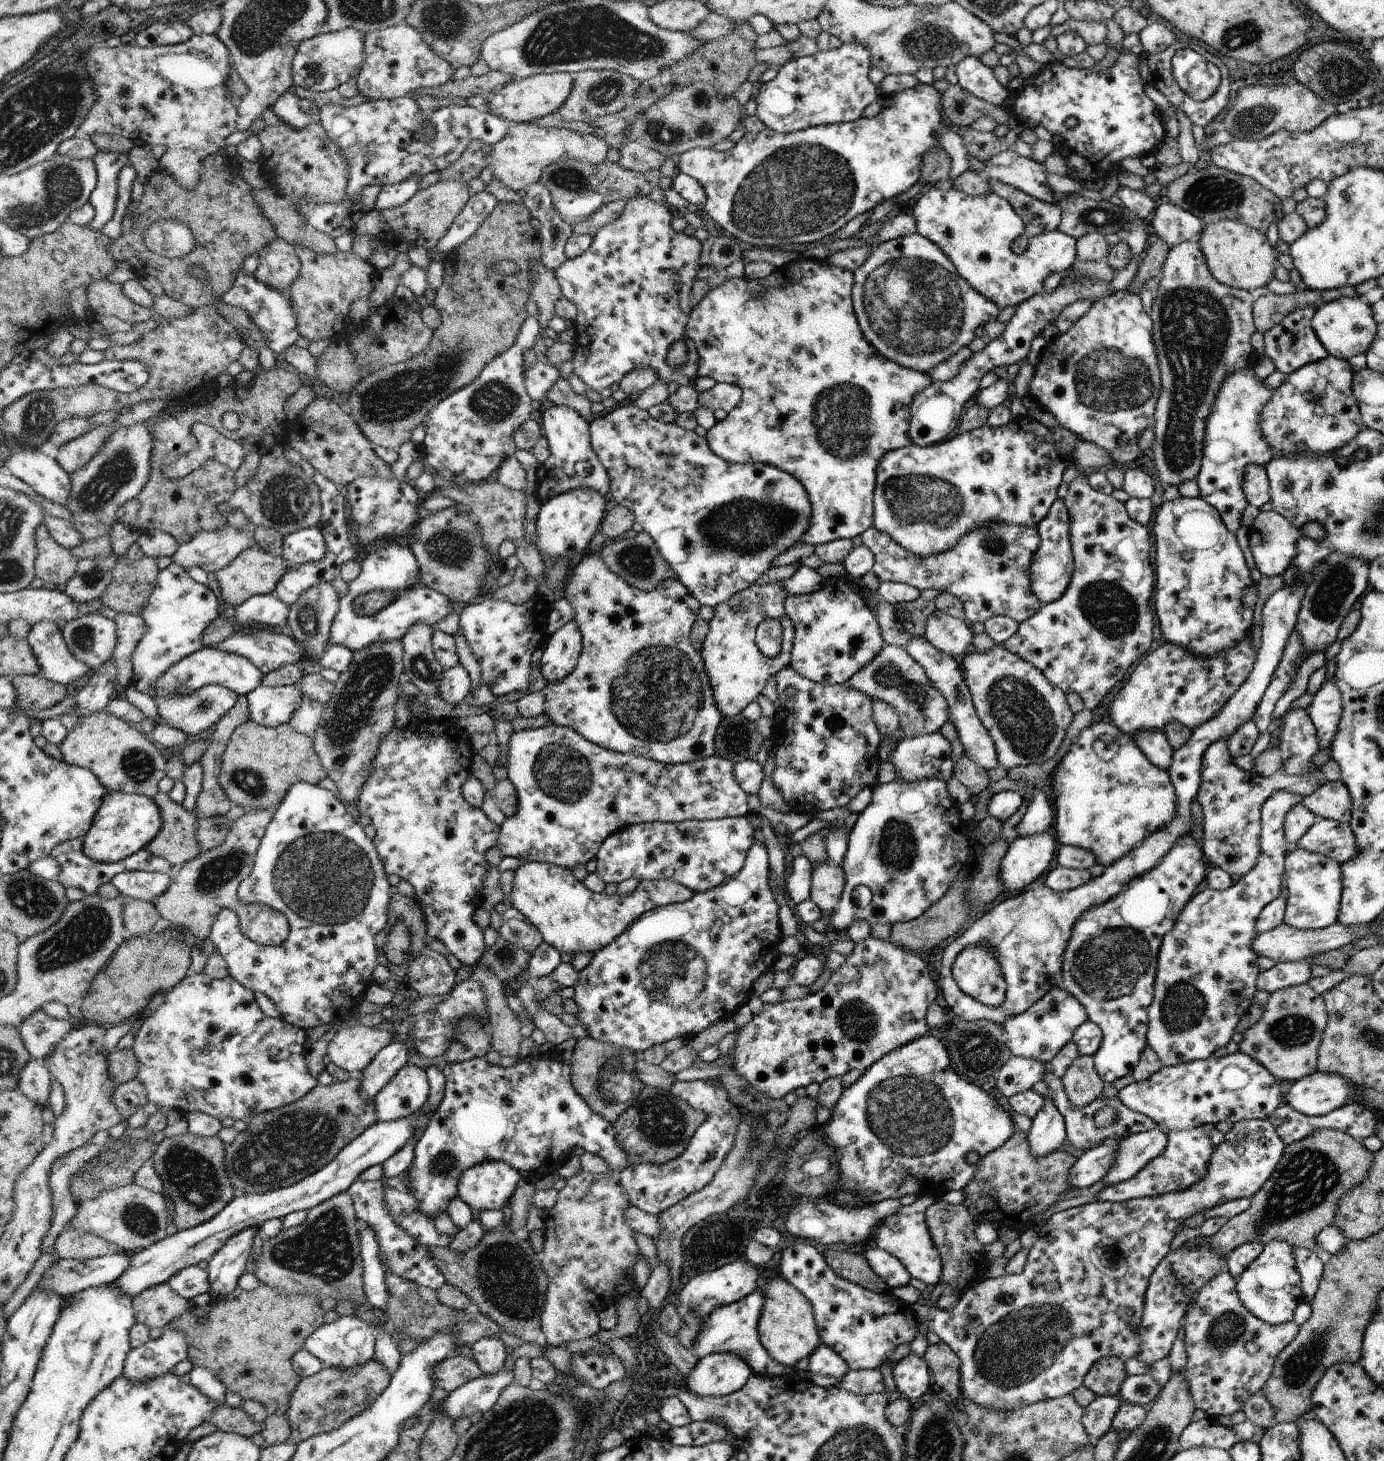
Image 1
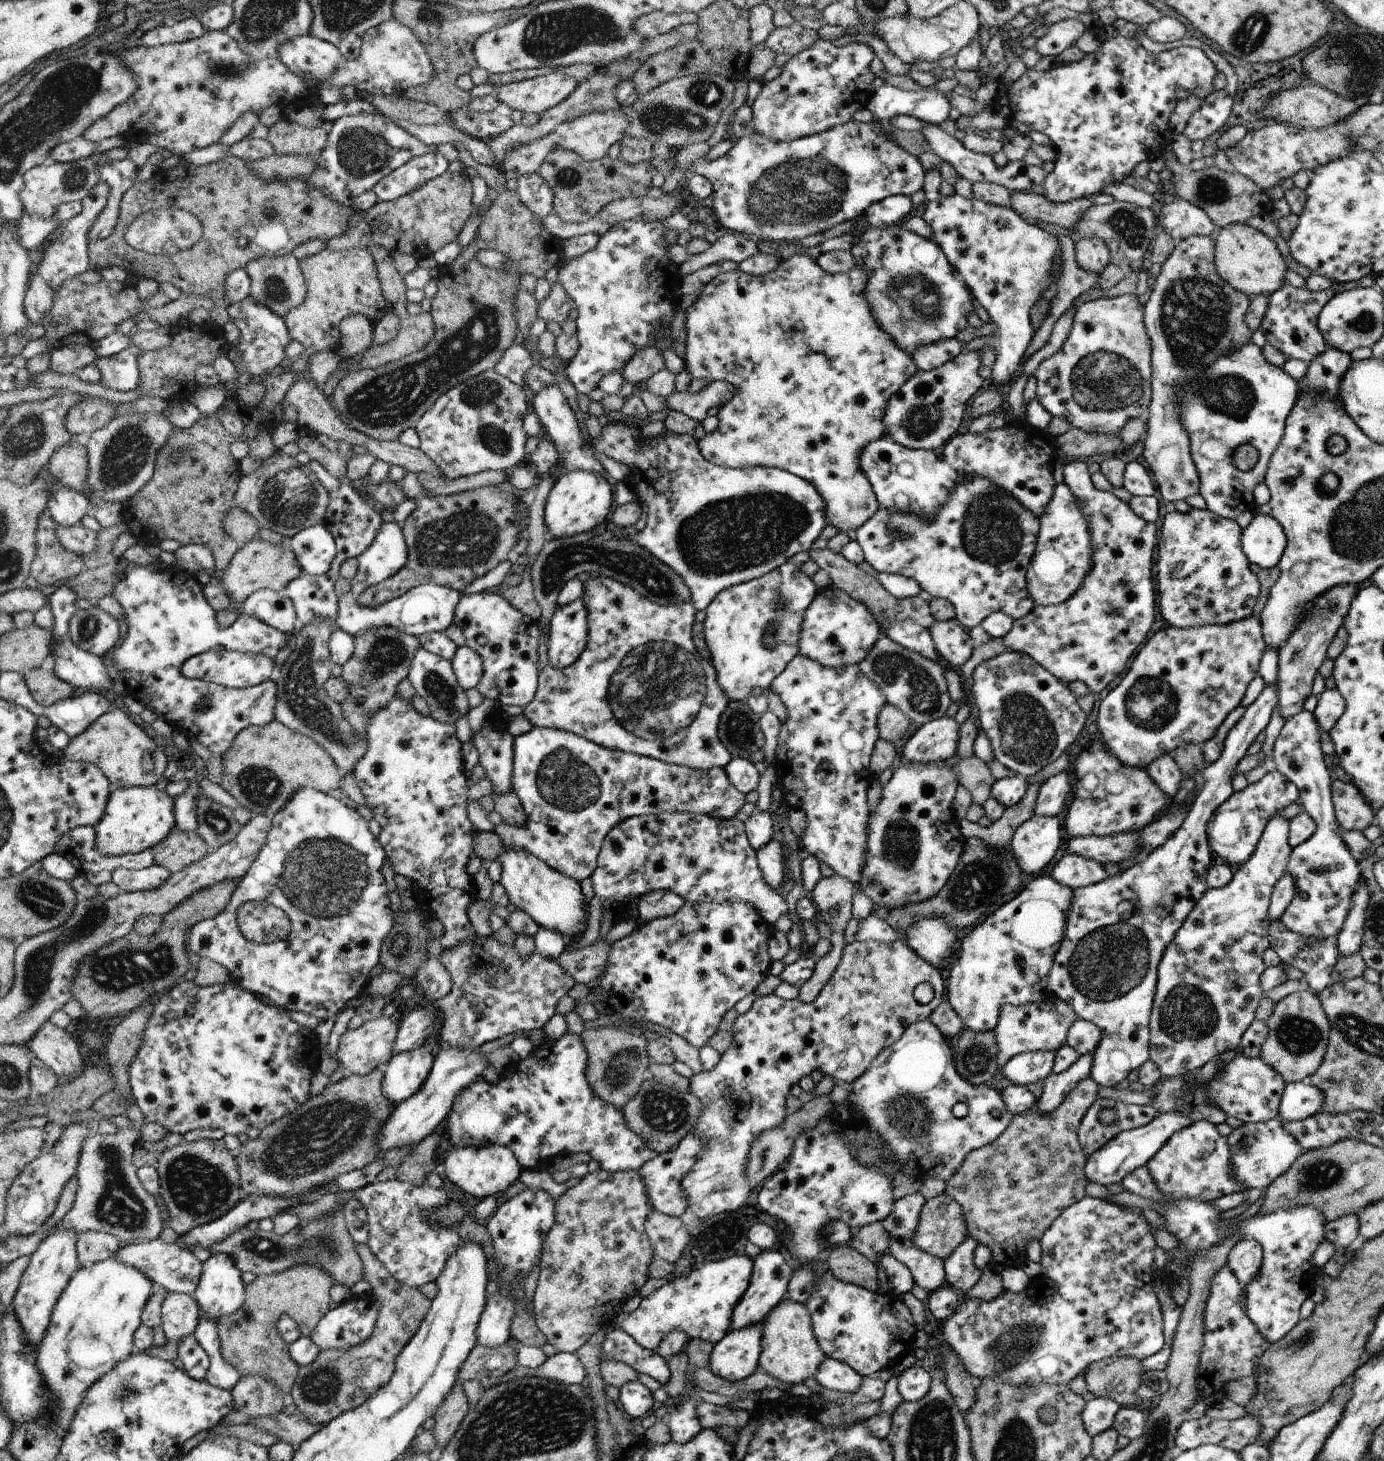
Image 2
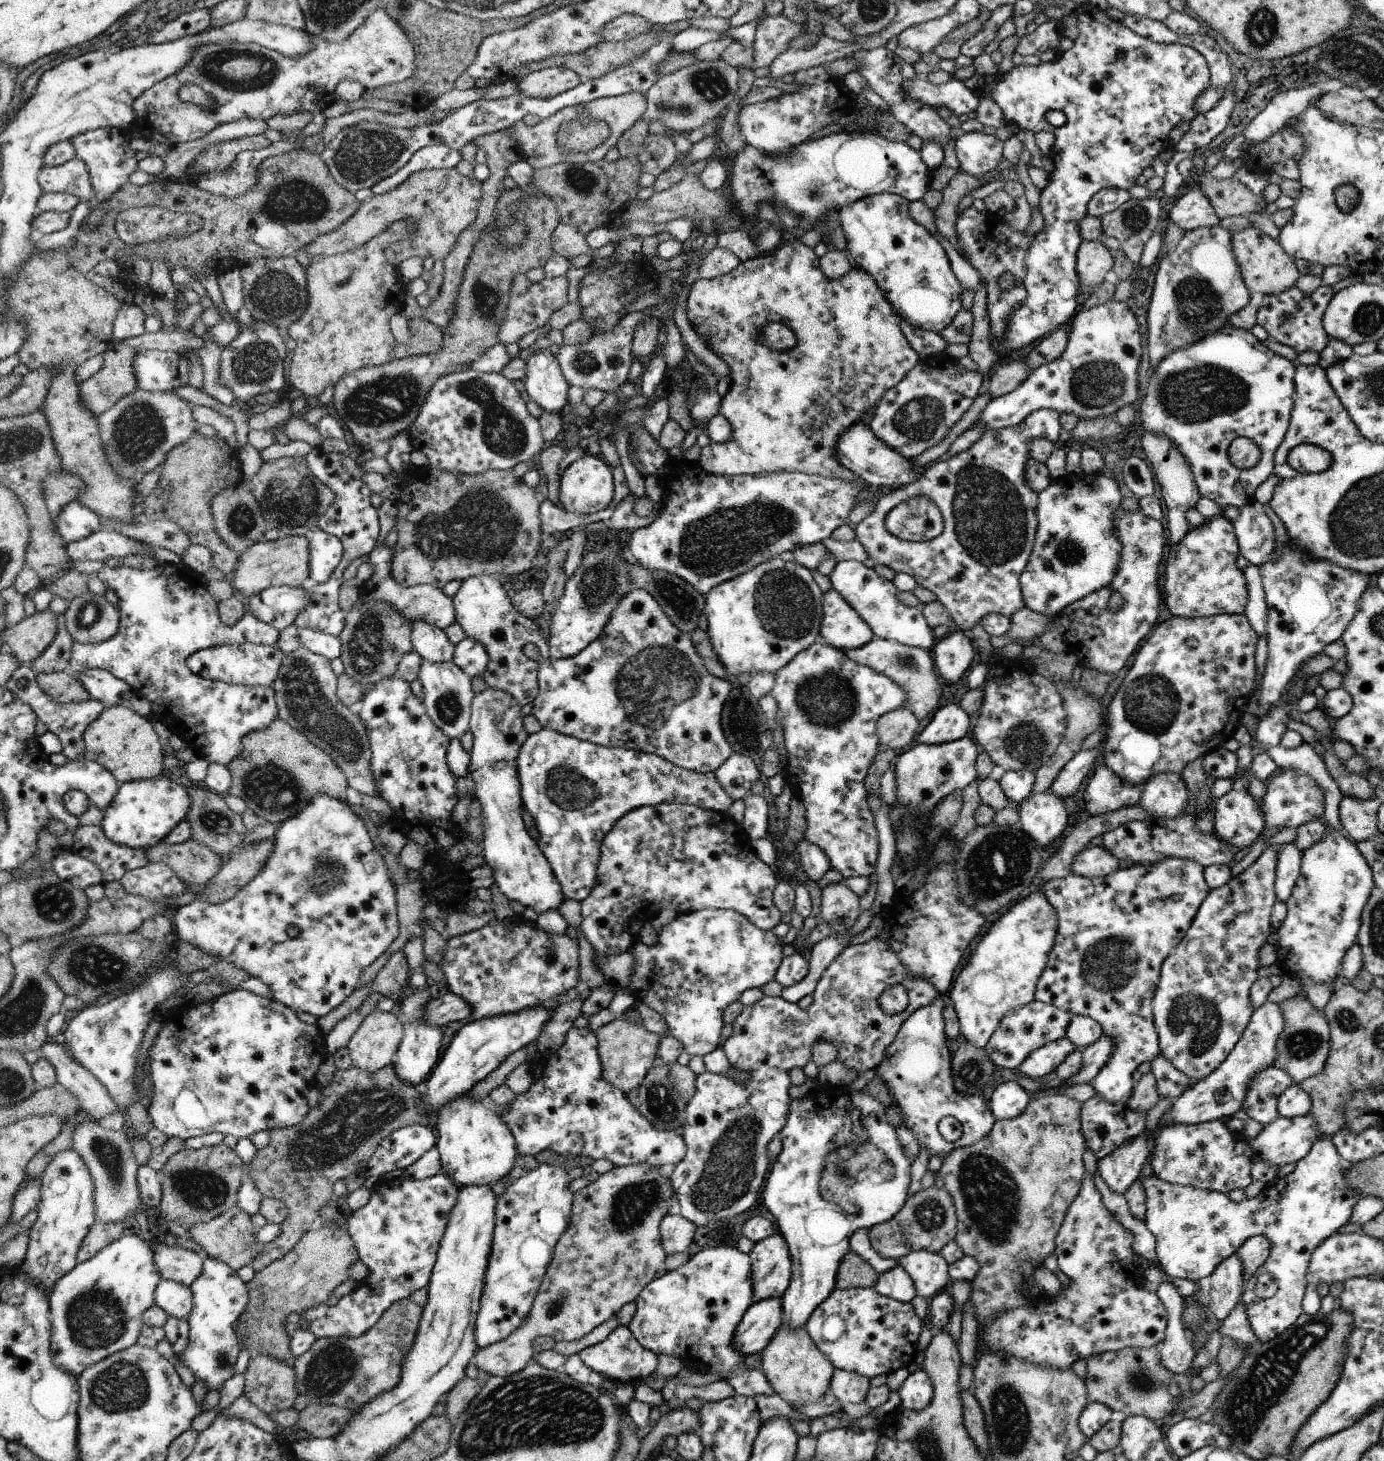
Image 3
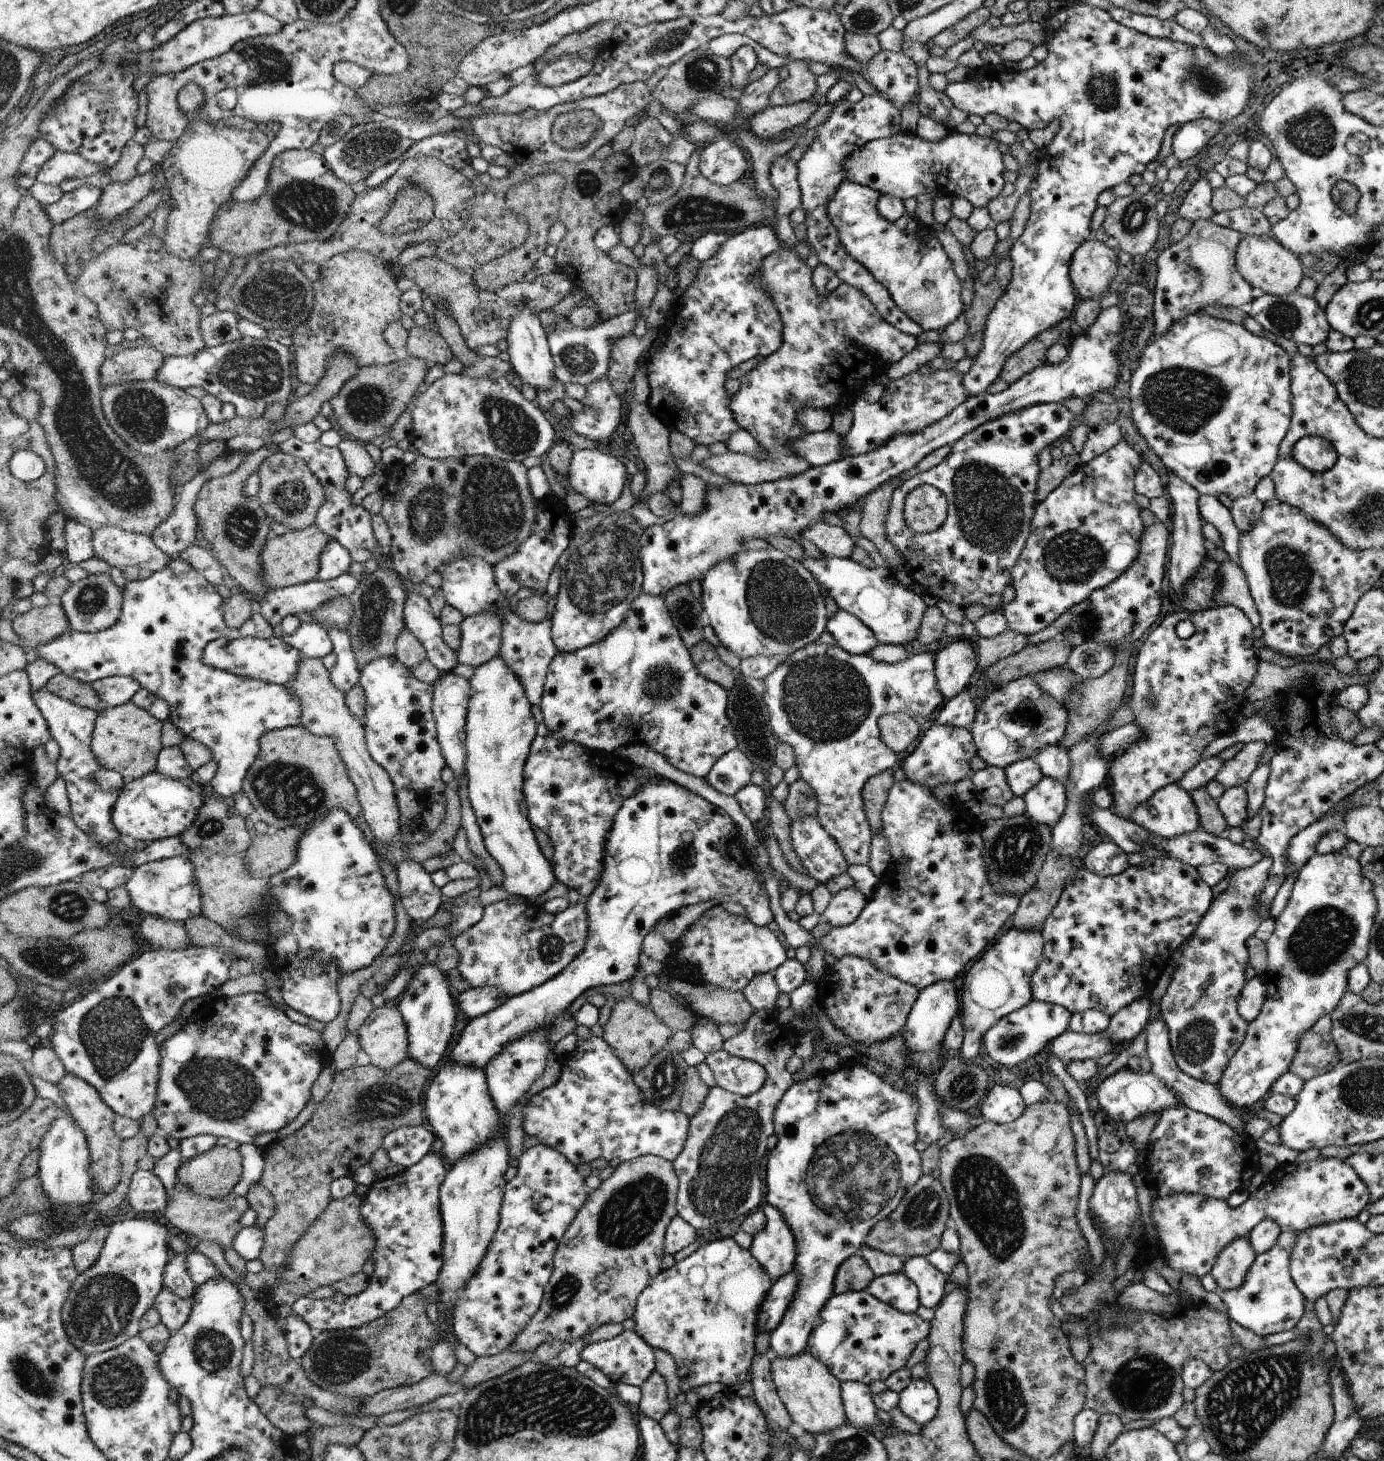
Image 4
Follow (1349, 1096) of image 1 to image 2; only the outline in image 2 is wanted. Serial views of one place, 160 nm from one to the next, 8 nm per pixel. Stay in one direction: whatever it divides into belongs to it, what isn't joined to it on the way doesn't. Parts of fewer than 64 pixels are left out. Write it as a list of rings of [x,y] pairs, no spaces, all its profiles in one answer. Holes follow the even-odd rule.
[[[1308,1081],[1286,1084],[1280,1100],[1278,1119],[1280,1122],[1302,1121],[1322,1110],[1324,1092]]]

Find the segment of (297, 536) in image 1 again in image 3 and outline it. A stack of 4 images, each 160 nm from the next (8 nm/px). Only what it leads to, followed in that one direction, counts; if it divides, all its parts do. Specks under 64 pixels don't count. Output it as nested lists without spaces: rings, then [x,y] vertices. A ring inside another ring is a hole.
[[[312,531],[307,535],[311,542],[311,575],[309,582],[324,584],[340,565],[343,547],[340,540],[324,531]]]

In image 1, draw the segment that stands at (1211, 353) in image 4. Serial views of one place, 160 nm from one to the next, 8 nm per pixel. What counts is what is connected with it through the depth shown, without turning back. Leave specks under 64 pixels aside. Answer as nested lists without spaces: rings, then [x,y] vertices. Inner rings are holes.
[[[1240,368],[1222,380],[1222,386],[1214,398],[1210,414],[1204,428],[1204,449],[1202,450],[1201,470],[1196,478],[1199,497],[1216,508],[1222,522],[1230,532],[1236,533],[1241,527],[1244,510],[1249,506],[1242,485],[1246,465],[1268,465],[1273,458],[1272,448],[1260,430],[1262,412],[1276,394],[1265,380],[1256,377],[1252,368]]]

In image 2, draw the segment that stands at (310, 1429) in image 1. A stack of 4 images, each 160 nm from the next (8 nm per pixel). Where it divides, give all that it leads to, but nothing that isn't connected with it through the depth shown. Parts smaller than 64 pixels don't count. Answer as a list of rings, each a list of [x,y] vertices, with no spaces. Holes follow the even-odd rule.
[[[355,1244],[355,1250],[364,1266],[364,1279],[373,1289],[373,1298],[380,1301],[379,1319],[374,1324],[375,1332],[366,1342],[352,1348],[328,1348],[322,1350],[307,1366],[299,1366],[299,1377],[290,1392],[288,1401],[296,1405],[296,1412],[308,1422],[328,1425],[347,1411],[360,1407],[369,1398],[387,1387],[395,1375],[395,1361],[410,1341],[416,1336],[427,1313],[431,1311],[431,1301],[418,1288],[404,1286],[396,1282],[390,1272],[370,1251],[367,1244]]]

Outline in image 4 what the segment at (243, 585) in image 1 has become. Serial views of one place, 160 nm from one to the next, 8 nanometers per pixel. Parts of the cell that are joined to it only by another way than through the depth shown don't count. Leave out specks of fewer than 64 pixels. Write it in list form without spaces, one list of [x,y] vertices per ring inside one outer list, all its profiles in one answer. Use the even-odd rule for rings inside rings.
[[[316,524],[297,531],[291,530],[286,534],[268,540],[267,546],[263,548],[263,552],[260,554],[265,586],[270,589],[281,589],[298,583],[316,581],[322,552],[324,552],[330,540],[332,538],[322,532]]]

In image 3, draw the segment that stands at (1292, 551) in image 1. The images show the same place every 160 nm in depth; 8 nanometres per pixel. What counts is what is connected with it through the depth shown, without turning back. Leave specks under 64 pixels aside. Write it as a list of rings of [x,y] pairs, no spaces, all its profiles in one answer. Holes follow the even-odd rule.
[[[1257,501],[1240,509],[1240,516],[1233,523],[1240,555],[1250,564],[1260,566],[1274,553],[1275,529]]]

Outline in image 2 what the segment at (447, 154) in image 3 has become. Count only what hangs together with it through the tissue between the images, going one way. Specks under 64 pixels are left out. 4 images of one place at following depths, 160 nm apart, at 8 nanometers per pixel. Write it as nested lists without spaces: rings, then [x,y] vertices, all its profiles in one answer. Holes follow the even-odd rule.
[[[430,152],[423,156],[416,156],[403,167],[399,167],[392,175],[386,176],[373,191],[378,201],[390,201],[401,198],[420,186],[424,186],[428,180],[437,178],[447,171],[449,161],[439,152]]]

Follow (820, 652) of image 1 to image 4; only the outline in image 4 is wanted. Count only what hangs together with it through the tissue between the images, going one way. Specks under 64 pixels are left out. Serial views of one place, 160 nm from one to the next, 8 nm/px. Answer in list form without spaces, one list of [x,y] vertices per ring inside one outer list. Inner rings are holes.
[[[840,608],[828,623],[828,632],[841,649],[853,655],[869,654],[880,643],[864,621]]]

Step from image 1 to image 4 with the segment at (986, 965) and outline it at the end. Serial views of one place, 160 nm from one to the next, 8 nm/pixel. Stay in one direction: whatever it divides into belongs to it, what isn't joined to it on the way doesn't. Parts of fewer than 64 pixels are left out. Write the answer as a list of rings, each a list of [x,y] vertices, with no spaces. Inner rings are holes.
[[[1035,998],[1026,1007],[1019,1008],[1010,1015],[1000,1019],[990,1031],[983,1036],[984,1050],[994,1062],[1012,1069],[1020,1062],[1044,1054],[1052,1039],[1058,1038],[1069,1029],[1069,1019],[1073,1014],[1060,1005],[1043,1003]]]

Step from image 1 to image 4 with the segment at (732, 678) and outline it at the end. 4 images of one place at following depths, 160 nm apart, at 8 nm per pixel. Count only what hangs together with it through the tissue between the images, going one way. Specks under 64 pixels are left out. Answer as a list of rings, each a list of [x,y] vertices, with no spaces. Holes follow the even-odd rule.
[[[744,549],[730,561],[722,561],[701,582],[702,602],[699,608],[706,610],[710,624],[720,644],[734,652],[741,660],[754,655],[777,657],[786,660],[793,652],[816,643],[826,630],[826,606],[820,592],[820,583],[800,561],[792,559],[778,549],[750,552]]]

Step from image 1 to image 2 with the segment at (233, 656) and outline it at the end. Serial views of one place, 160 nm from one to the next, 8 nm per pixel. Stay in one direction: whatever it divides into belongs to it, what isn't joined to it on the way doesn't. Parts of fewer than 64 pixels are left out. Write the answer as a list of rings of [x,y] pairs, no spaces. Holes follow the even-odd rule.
[[[217,649],[195,655],[183,665],[183,674],[195,681],[208,681],[224,687],[244,689],[256,687],[269,679],[274,679],[276,662],[264,654],[244,653]]]

